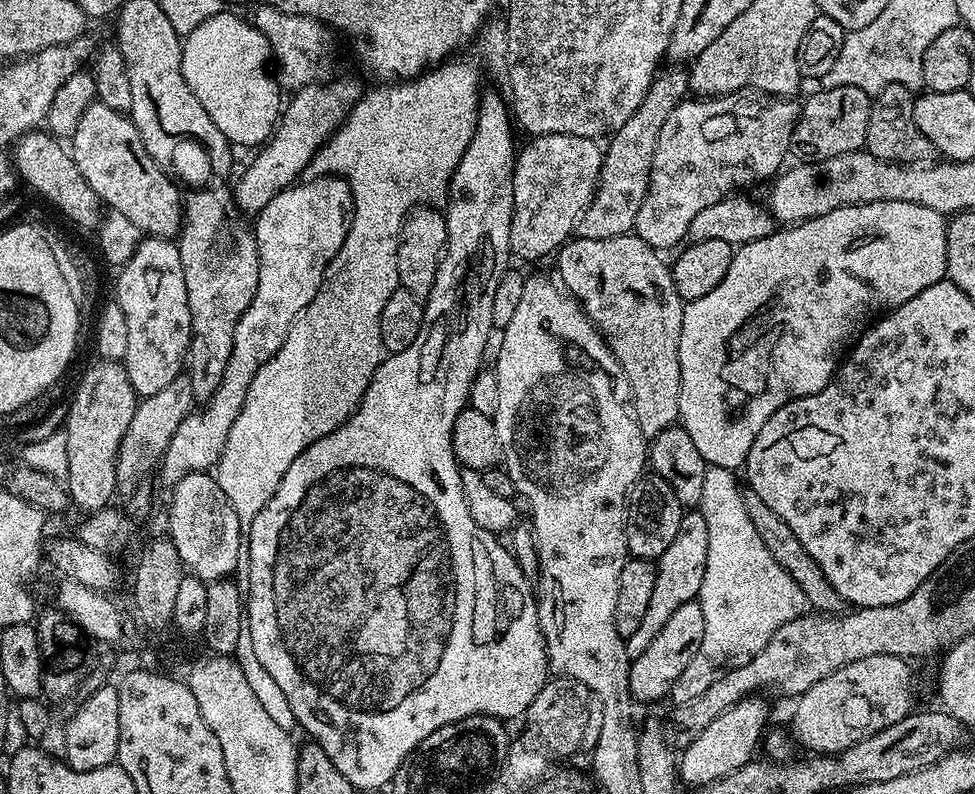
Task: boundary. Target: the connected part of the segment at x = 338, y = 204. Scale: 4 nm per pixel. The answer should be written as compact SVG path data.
M316 174L313 180L297 182L270 198L261 212L255 213L254 235L258 250L258 290L254 302L234 326L234 344L226 374L218 390L203 401L201 412L192 412L173 427L173 437L159 461L158 473L165 486L171 486L191 472L209 471L220 461L230 426L246 402L250 382L263 364L274 356L290 334L292 323L318 294L328 264L338 254L348 236L352 215L352 191L347 179L335 174Z

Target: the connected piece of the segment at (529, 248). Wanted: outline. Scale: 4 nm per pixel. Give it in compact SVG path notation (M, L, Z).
M550 134L529 141L517 151L516 171L512 173L516 209L508 246L513 257L540 260L563 248L575 233L576 222L588 208L600 181L604 153L590 136Z

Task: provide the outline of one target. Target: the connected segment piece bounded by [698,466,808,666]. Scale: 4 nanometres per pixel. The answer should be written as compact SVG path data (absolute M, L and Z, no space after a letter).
M709 466L706 479L702 481L702 498L698 505L698 511L706 518L706 530L710 534L710 546L706 546L706 574L702 578L698 597L702 618L706 621L700 651L717 666L750 662L750 658L758 655L762 646L774 638L774 630L778 630L778 626L786 626L786 622L805 615L808 608L808 600L798 582L794 582L791 574L774 562L774 554L770 554L770 550L766 550L766 542L758 538L754 522L750 522L750 514L746 514L742 484L736 481L736 476L733 469Z

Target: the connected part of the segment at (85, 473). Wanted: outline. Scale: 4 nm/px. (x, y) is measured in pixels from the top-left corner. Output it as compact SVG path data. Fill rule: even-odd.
M103 358L97 359L97 364L92 364L84 372L84 377L80 380L80 385L76 388L76 397L72 400L72 405L68 408L68 425L66 425L66 431L68 433L68 470L66 473L66 489L68 491L71 503L80 507L86 514L93 514L99 511L100 508L107 508L113 503L112 495L118 492L116 483L116 456L120 446L120 440L123 435L126 434L127 426L130 425L131 418L134 417L136 405L138 403L138 397L134 386L130 386L130 378L126 374L123 363L106 360Z

